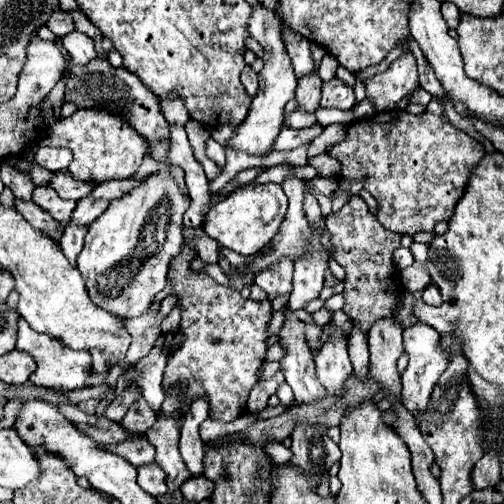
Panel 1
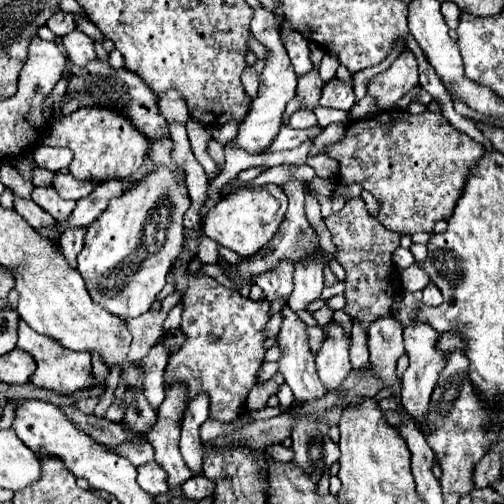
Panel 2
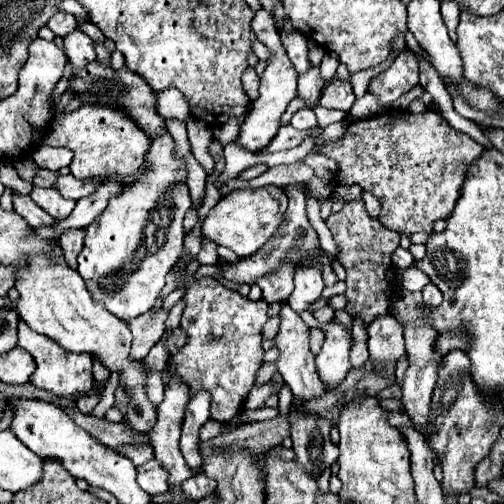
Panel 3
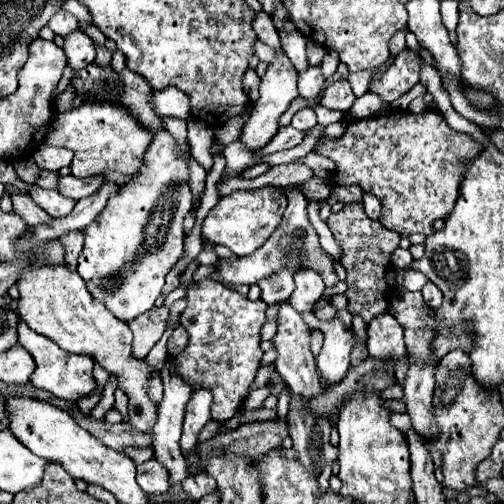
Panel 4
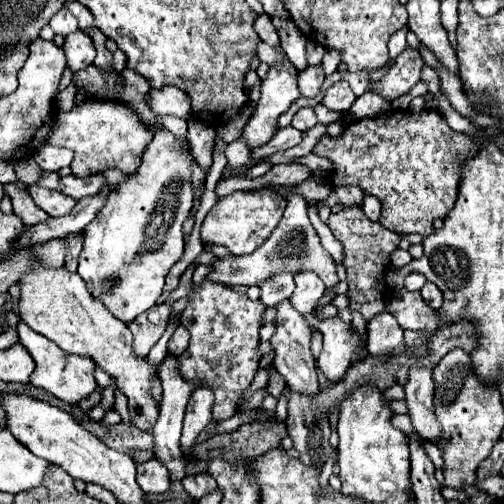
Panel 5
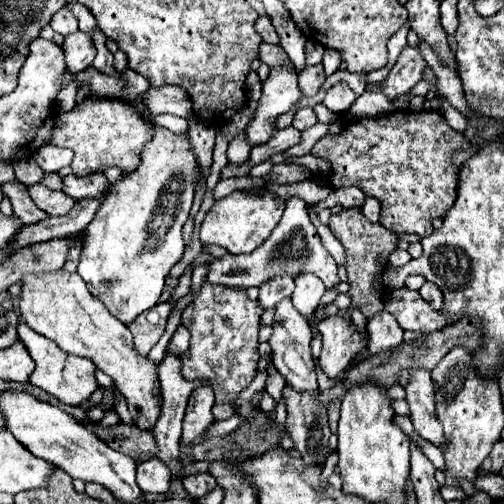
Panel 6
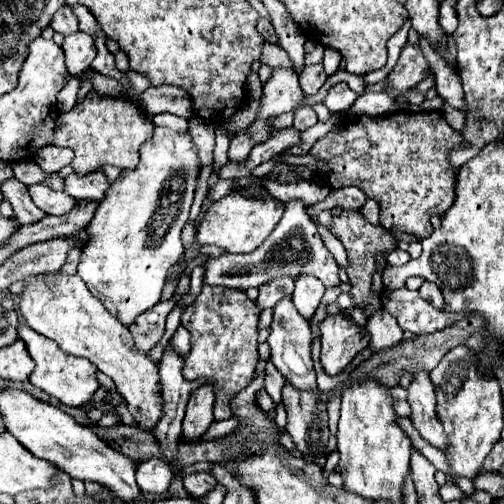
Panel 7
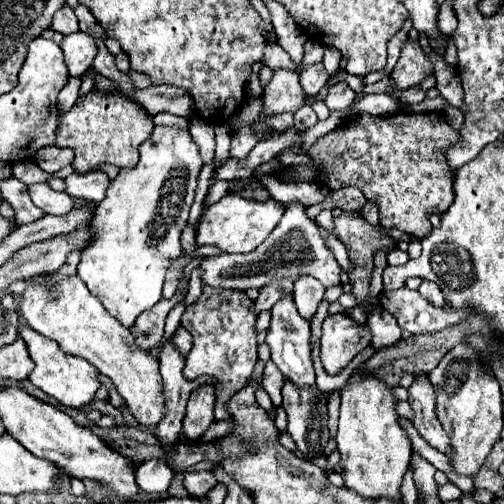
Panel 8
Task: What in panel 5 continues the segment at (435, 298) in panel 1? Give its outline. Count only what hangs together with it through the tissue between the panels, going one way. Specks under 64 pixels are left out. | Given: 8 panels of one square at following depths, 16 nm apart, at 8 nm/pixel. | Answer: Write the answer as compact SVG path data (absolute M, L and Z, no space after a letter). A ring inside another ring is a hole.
M426 282L426 284L424 284L424 288L420 290L420 294L422 294L422 298L424 298L424 302L426 302L428 306L432 306L434 310L436 310L436 308L440 308L440 304L442 304L442 292L438 290L438 286L436 286L436 284Z

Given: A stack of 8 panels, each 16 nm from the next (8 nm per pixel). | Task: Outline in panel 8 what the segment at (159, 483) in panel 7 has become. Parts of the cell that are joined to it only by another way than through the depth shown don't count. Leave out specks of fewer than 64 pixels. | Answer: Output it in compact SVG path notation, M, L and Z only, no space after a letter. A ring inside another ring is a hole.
M146 460L136 468L136 482L140 486L140 490L144 492L152 492L152 494L160 494L166 492L172 480L172 470L164 460Z

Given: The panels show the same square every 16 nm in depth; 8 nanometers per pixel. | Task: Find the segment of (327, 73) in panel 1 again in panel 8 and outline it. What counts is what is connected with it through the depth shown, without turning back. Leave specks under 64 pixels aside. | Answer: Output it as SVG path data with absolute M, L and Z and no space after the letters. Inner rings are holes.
M326 48L326 50L324 50L324 68L326 68L326 72L328 72L330 76L338 70L340 60L342 60L342 54L336 52L334 48Z

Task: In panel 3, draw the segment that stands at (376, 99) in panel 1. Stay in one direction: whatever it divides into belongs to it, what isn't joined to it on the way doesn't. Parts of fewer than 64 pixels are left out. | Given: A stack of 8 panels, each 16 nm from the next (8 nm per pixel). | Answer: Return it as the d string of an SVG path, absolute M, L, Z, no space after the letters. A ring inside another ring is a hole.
M408 48L398 54L392 66L370 80L368 92L378 96L382 108L392 108L394 100L418 84L418 60Z

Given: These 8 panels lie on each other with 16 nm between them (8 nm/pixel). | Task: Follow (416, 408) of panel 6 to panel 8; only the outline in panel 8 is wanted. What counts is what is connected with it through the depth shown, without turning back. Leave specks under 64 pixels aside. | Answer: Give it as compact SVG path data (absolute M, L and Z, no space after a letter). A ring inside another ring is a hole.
M418 372L414 376L412 386L408 388L408 402L414 410L414 428L420 432L420 436L434 446L440 452L450 452L450 440L442 428L442 424L436 420L436 412L434 412L434 404L436 404L436 396L434 396L434 388L432 382L428 378L426 372Z

